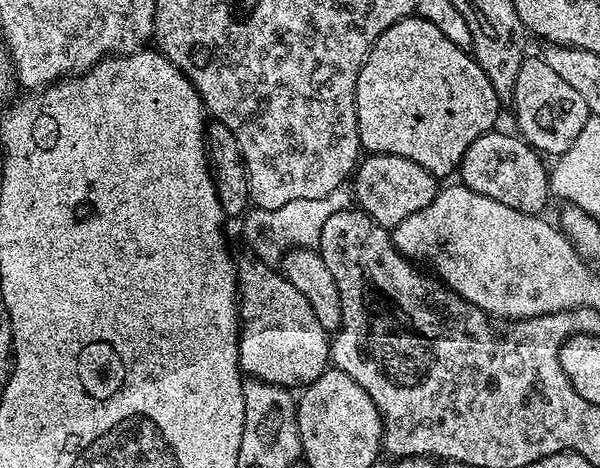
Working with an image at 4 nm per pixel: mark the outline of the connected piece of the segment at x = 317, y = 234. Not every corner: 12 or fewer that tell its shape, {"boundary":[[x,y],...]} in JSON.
{"boundary":[[347,187],[326,198],[253,207],[243,217],[253,257],[275,265],[315,249],[330,214],[353,203]]}

